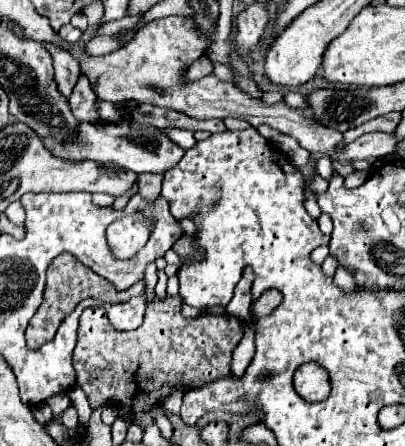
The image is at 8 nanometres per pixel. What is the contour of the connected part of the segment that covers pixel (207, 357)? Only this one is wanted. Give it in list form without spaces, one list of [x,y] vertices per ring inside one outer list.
[[[171,296],[165,302],[157,300],[147,304],[143,324],[131,332],[111,328],[107,318],[79,322],[73,368],[77,372],[77,384],[87,394],[91,408],[103,402],[121,404],[135,420],[149,426],[153,424],[149,408],[161,404],[173,388],[203,386],[219,376],[231,374],[231,352],[243,338],[243,322],[231,314],[201,314],[185,320],[179,310],[181,298]]]

